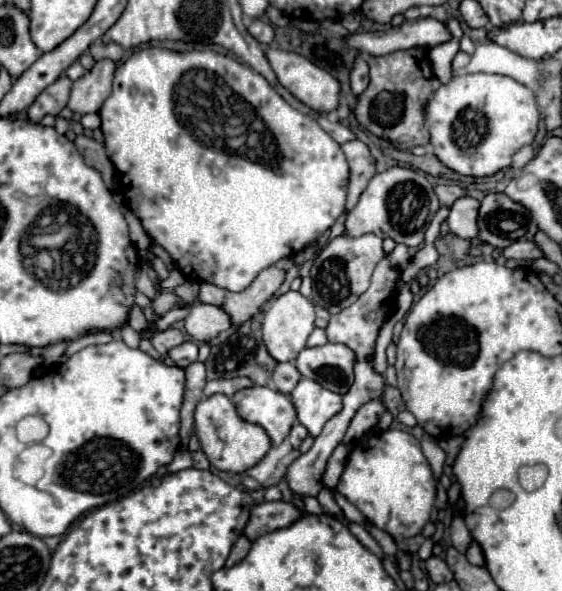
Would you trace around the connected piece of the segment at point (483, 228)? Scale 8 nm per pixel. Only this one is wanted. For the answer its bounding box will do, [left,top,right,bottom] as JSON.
[479,192,537,248]

